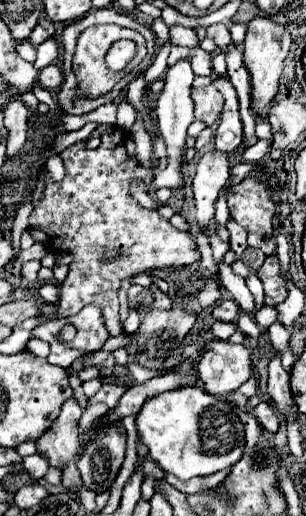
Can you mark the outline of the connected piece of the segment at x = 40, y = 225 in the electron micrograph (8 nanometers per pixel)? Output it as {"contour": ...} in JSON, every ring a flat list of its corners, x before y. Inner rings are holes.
{"contour":[[116,128,112,134,104,134,102,142,104,150,86,150,84,142,78,142,62,152,66,178,58,184,56,192,50,176,46,178,42,202,30,214,28,230,36,242,74,255,68,276,62,282,56,316,72,316,84,306,96,304,102,310,110,336,118,336,122,334,116,296,120,284,152,268,162,270,192,264,200,258,200,252,188,232,176,230,158,210,146,210,132,200,130,182,140,178,150,184,152,174,138,164,130,132],[122,248,125,248,125,259,100,260,107,252]]}

